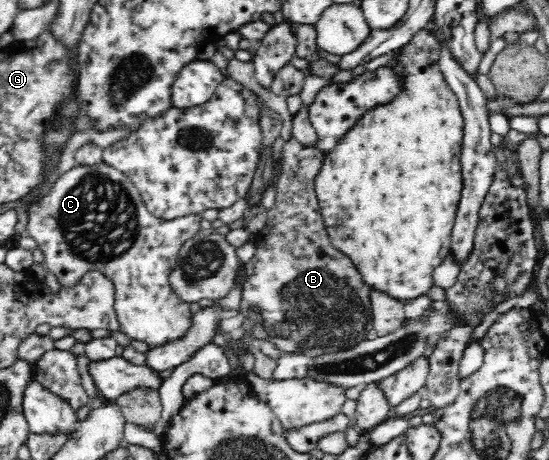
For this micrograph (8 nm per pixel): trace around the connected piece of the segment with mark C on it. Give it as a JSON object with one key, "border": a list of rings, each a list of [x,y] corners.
{"border":[[[102,159],[96,164],[76,163],[68,172],[64,172],[43,204],[38,209],[31,209],[26,235],[38,242],[40,252],[44,254],[43,266],[64,290],[74,290],[91,273],[106,277],[113,290],[113,311],[119,331],[131,340],[142,340],[154,348],[169,343],[188,328],[192,314],[190,305],[176,294],[171,277],[178,269],[178,256],[184,242],[202,230],[201,220],[196,214],[170,220],[154,217],[134,179]]]}

